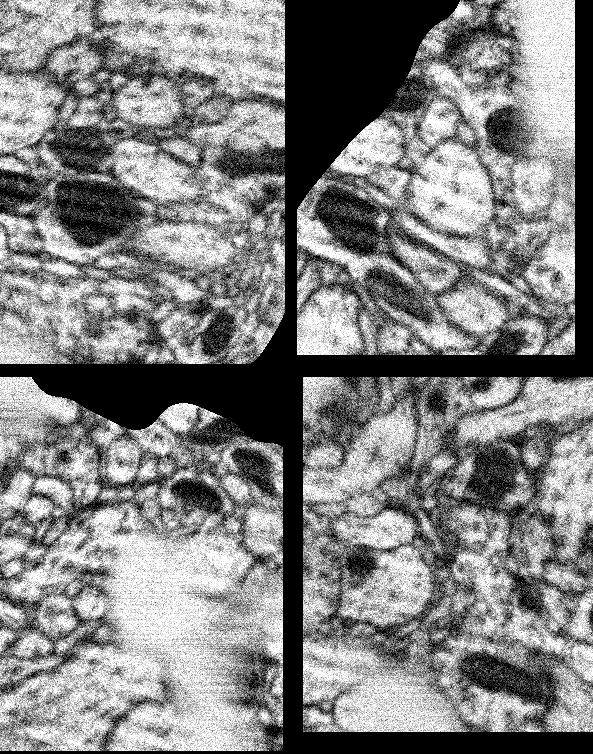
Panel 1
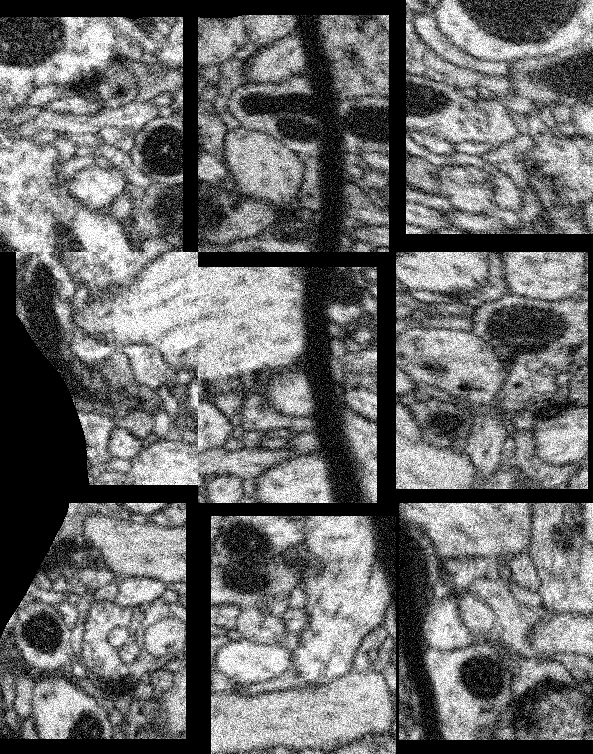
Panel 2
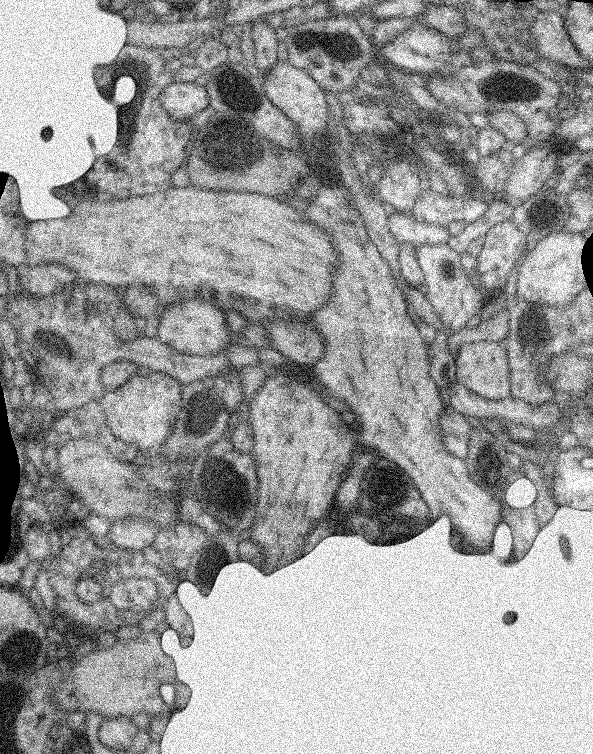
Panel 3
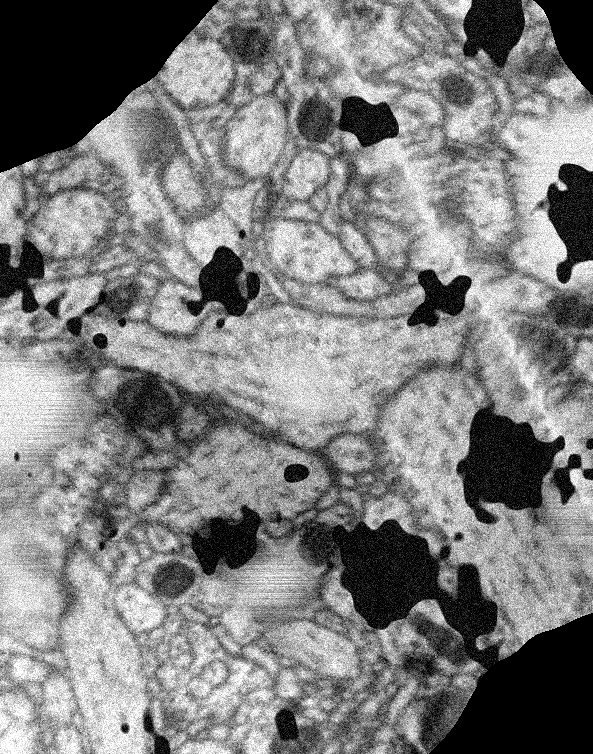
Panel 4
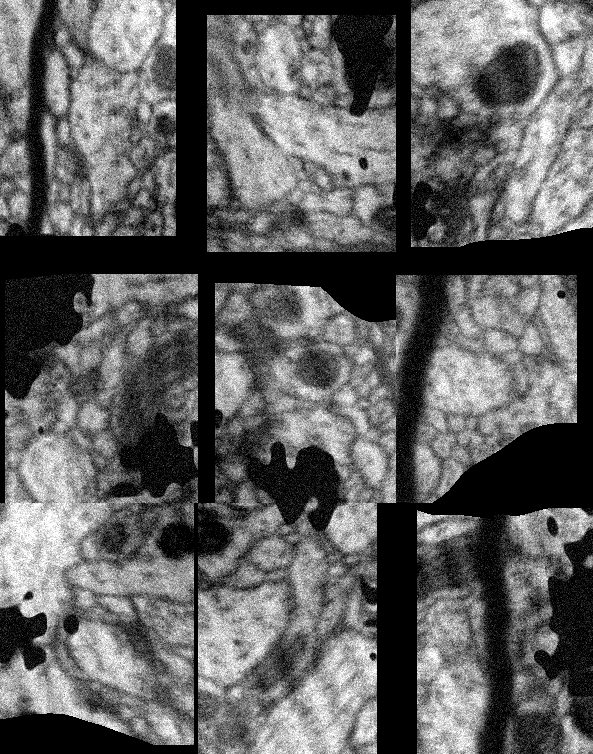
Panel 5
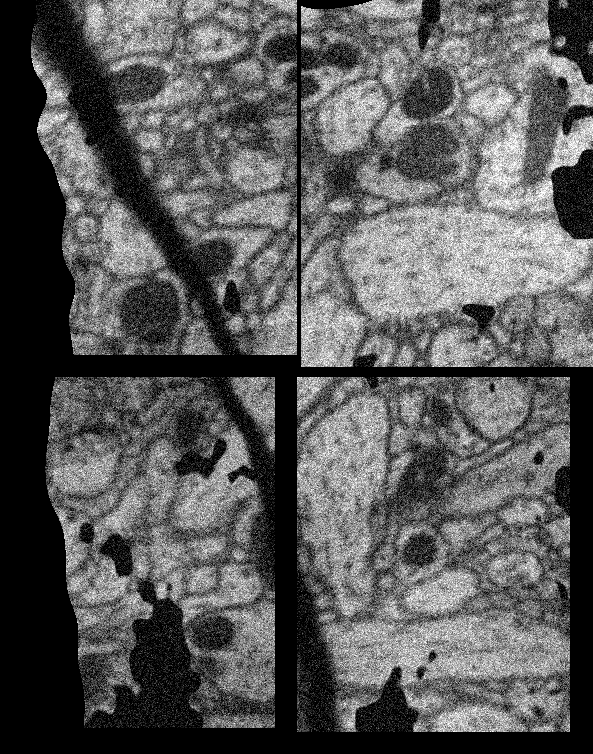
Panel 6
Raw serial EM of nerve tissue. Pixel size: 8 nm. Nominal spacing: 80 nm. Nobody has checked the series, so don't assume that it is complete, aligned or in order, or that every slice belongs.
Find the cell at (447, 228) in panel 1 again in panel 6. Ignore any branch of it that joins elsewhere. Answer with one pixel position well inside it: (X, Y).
(135, 239)

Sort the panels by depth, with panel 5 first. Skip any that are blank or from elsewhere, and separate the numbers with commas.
5, 2, 6, 3, 4, 1

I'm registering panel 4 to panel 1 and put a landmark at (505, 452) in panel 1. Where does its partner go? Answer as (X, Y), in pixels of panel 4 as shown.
(164, 393)

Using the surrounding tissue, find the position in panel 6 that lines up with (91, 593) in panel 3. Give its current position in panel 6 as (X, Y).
(560, 565)

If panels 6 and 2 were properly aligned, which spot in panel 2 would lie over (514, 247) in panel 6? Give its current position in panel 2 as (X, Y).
(139, 297)

